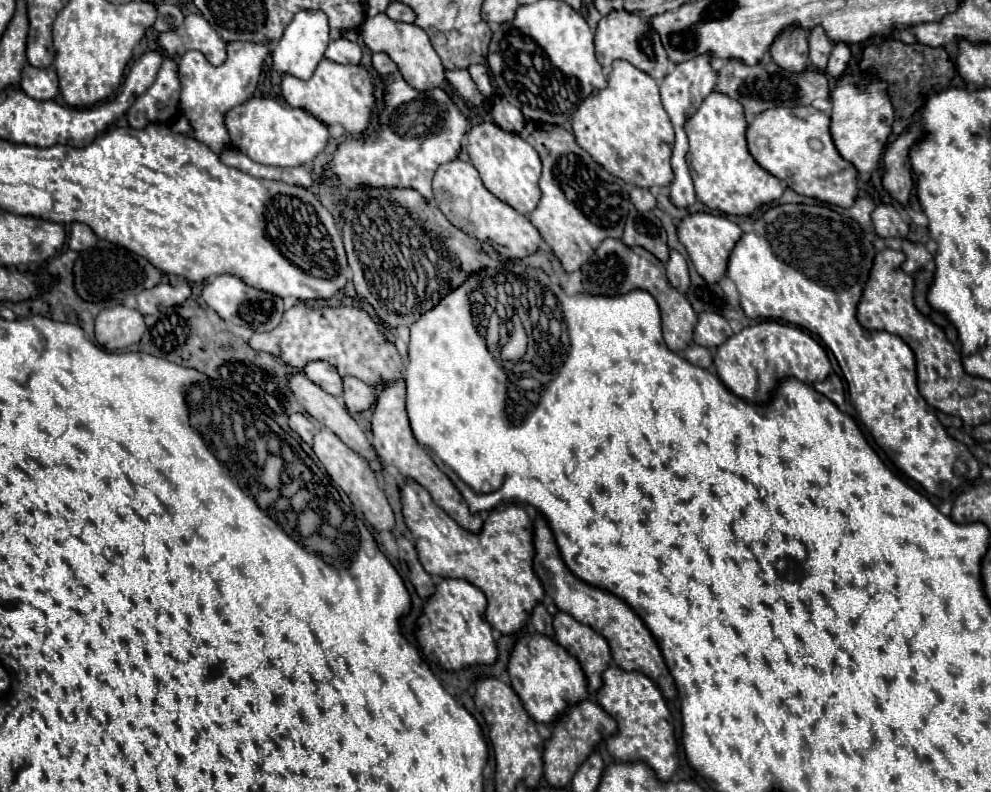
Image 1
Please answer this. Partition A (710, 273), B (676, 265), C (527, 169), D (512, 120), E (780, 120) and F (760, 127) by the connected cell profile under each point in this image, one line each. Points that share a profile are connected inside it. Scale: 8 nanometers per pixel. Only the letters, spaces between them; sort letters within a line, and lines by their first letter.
A
B
C
D
E F

